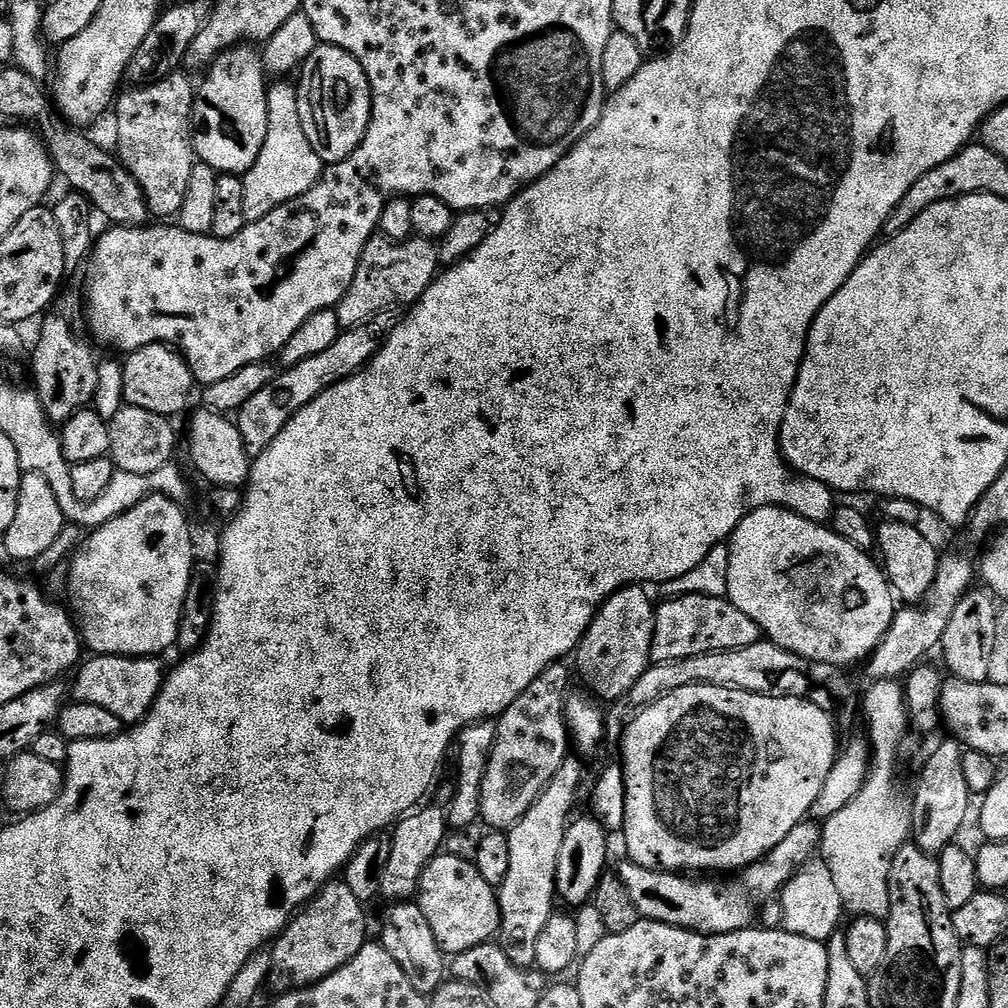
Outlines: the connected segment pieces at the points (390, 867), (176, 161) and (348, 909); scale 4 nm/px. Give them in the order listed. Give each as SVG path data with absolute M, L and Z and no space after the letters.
M417 807L401 816L391 829L390 858L382 872L379 893L388 902L408 902L417 895L424 867L443 849L444 839L448 837L450 825L445 809L424 807Z
M177 70L151 82L132 86L136 88L121 91L114 101L115 151L129 176L138 182L153 217L179 217L182 201L186 198L186 186L190 186L190 170L194 163L192 111L196 93L194 84L182 73Z
M343 882L325 884L324 889L293 916L271 945L272 969L268 971L267 983L270 988L272 984L273 993L308 988L346 966L370 940L364 910L365 905L350 892L348 885Z

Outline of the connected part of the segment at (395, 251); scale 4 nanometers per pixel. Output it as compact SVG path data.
M379 234L369 240L360 255L360 265L354 274L354 282L336 305L341 329L353 328L372 320L379 312L403 309L422 298L422 294L438 275L437 245L431 240L413 238L402 244L393 244Z

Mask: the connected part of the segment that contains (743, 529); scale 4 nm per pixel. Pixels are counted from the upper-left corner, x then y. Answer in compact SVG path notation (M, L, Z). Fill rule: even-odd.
M755 508L754 511L748 513L746 518L742 518L742 522L733 530L726 545L730 558L727 599L731 600L734 606L738 606L738 610L742 610L742 614L754 618L754 622L758 622L761 633L779 648L790 650L814 664L831 664L837 669L843 670L847 664L856 664L859 660L860 663L867 661L873 650L882 642L886 630L890 630L892 620L898 611L898 600L885 576L883 567L867 551L857 548L846 538L840 537L831 527L810 522L806 518L794 514L789 508Z

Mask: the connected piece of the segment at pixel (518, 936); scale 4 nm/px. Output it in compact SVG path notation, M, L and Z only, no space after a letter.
M569 758L562 762L558 774L550 778L546 790L526 810L526 814L508 832L510 842L510 870L498 889L500 902L500 930L498 943L506 950L506 958L520 968L535 965L534 949L538 947L538 934L542 926L554 915L552 903L557 903L556 867L558 850L562 850L562 838L573 819L572 807L576 804L576 795L580 792L580 779L584 772L580 764Z

